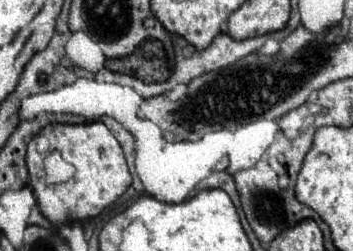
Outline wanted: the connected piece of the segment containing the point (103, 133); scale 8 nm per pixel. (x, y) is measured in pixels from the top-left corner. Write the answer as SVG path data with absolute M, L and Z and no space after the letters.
M53 123L41 131L41 137L49 141L49 149L57 149L67 163L75 167L75 175L65 183L45 183L43 159L45 155L37 151L35 139L27 149L27 167L29 167L29 187L39 203L41 213L55 225L63 227L67 223L81 223L87 217L97 217L103 209L115 203L131 185L131 173L125 163L125 155L121 145L113 137L113 133L101 123L87 125L63 125Z

